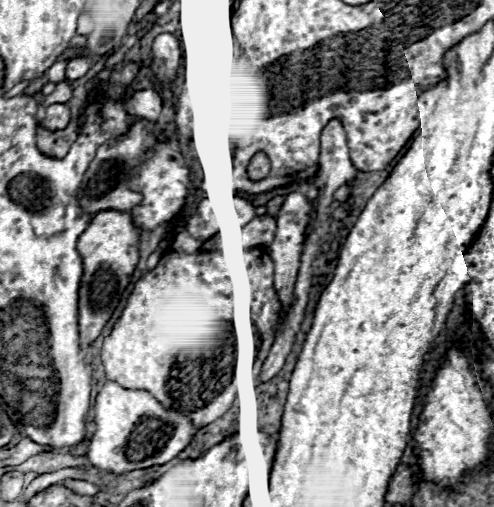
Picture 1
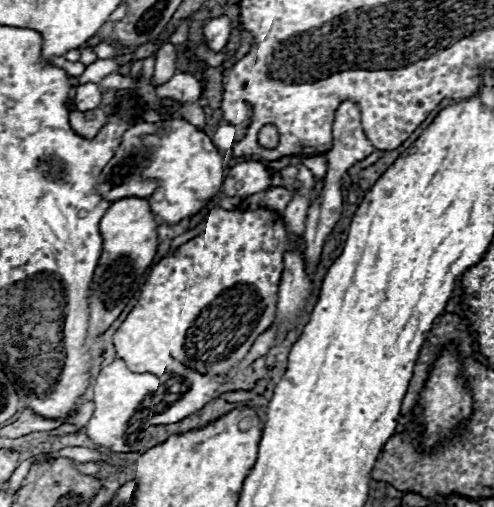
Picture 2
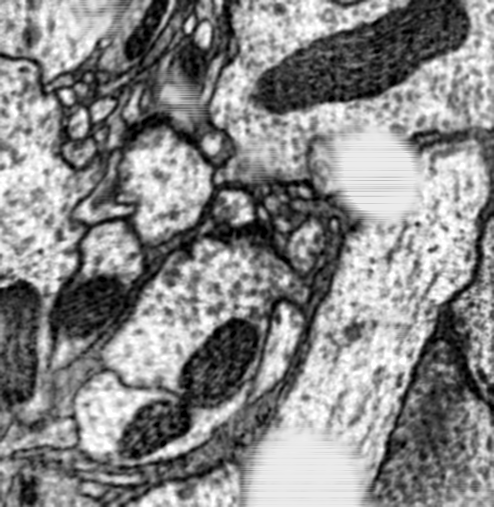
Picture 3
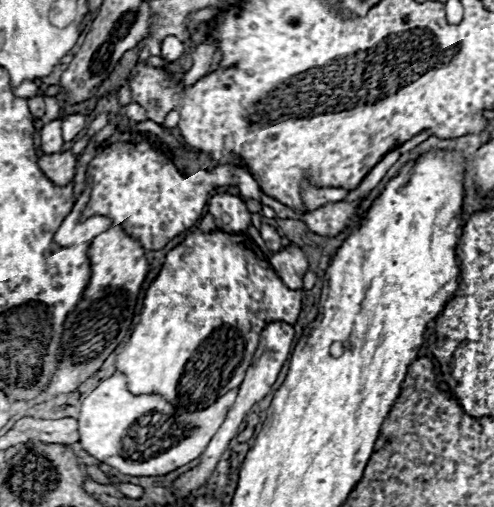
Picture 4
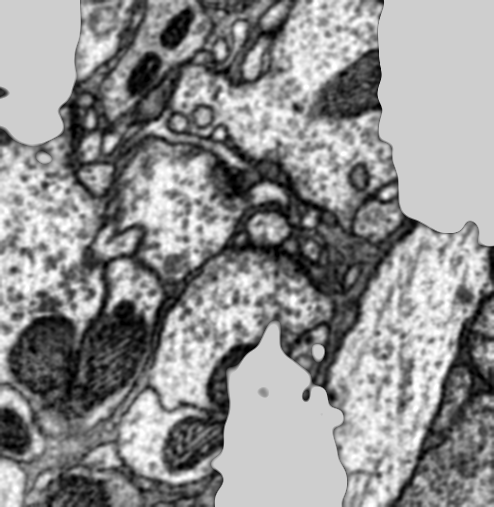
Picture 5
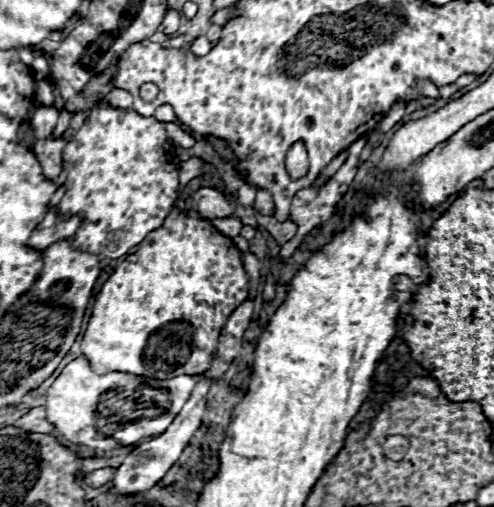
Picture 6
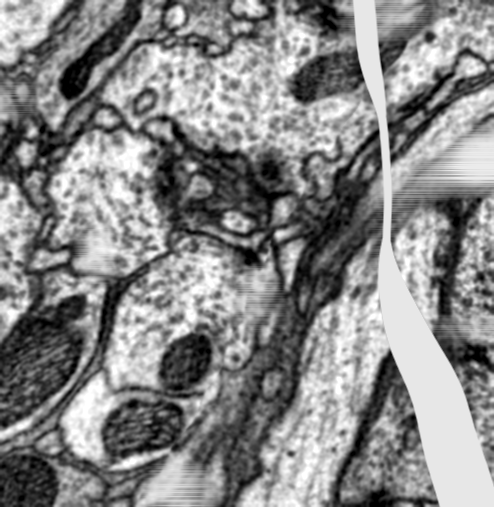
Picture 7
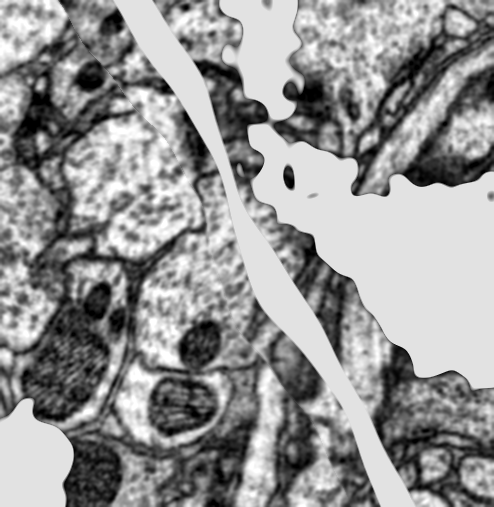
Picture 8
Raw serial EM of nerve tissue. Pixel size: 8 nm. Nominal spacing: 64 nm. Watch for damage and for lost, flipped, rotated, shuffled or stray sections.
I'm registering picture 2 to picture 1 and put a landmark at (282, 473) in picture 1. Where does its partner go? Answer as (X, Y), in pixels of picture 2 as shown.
(271, 444)

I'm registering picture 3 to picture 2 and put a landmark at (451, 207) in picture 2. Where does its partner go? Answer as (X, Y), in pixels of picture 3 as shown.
(433, 245)

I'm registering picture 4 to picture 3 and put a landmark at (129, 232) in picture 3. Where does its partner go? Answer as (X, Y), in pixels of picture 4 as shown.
(133, 233)

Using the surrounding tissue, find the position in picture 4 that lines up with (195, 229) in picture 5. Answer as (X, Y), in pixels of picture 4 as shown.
(169, 201)

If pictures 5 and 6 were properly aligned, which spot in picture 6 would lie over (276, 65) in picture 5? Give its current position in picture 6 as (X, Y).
(222, 43)

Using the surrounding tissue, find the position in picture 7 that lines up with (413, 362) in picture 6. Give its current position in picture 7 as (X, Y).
(463, 345)

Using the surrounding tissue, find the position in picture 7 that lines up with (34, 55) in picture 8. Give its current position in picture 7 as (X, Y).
(16, 52)

